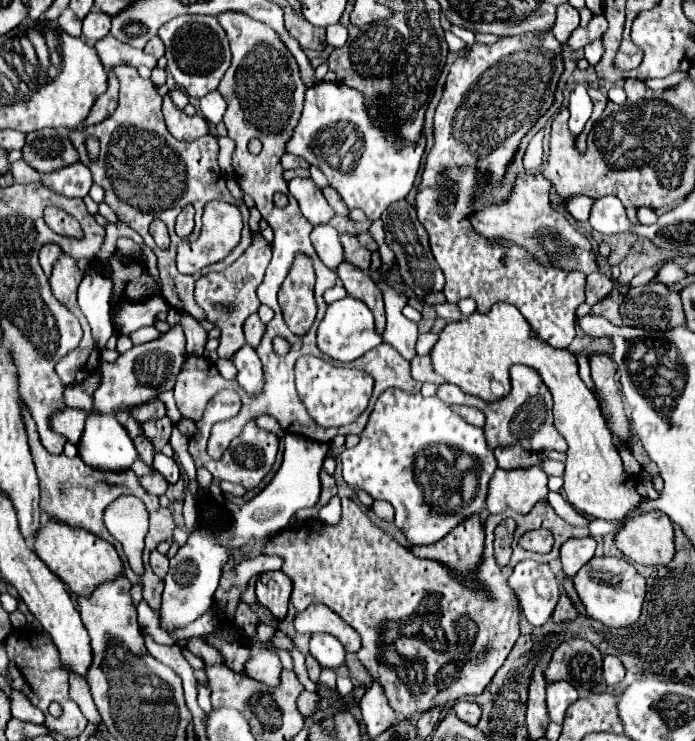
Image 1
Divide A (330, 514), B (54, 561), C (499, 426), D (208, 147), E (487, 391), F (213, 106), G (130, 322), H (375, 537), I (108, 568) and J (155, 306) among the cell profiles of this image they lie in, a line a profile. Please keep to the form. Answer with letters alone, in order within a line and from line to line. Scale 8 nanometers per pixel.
A
B I
C
D
E
F
G J
H

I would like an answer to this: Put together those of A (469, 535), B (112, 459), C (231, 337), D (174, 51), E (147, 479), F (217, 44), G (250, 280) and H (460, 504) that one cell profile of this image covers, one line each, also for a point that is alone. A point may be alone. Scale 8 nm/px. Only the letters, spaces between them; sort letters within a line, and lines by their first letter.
A
B
C G
D F
E
H

